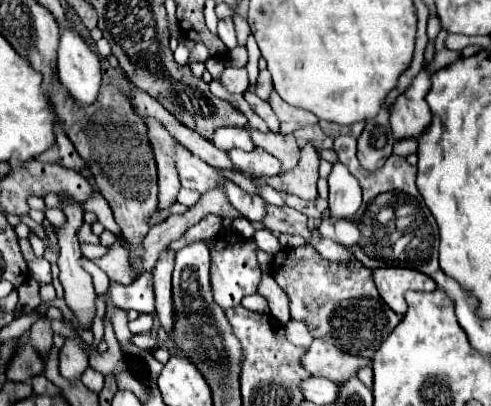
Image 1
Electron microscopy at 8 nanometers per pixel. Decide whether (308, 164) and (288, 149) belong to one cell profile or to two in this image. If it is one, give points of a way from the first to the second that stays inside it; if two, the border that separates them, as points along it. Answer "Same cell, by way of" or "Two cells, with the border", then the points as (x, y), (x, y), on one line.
Two cells, with the border (280, 174), (286, 173), (287, 171), (291, 171), (291, 169), (294, 169), (297, 166), (297, 163), (300, 159), (301, 147)

